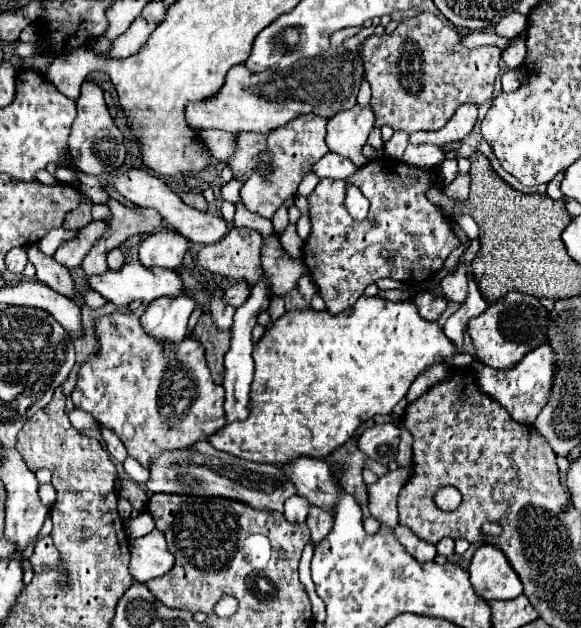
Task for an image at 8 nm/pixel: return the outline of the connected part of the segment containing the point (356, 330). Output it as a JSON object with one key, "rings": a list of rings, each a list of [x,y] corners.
{"rings":[[[363,295],[361,299],[357,299],[357,305],[353,305],[349,311],[343,311],[339,315],[331,315],[329,311],[315,311],[315,309],[285,311],[277,321],[271,323],[271,327],[265,331],[265,335],[253,347],[255,377],[253,377],[251,393],[249,393],[249,417],[245,421],[227,423],[221,431],[217,431],[215,435],[209,435],[207,441],[219,451],[225,451],[225,453],[235,455],[239,459],[247,459],[247,461],[255,461],[255,463],[279,463],[281,465],[281,463],[295,461],[303,455],[313,457],[313,459],[325,459],[335,449],[345,445],[353,437],[353,433],[357,431],[357,427],[361,423],[365,423],[367,419],[371,419],[375,415],[391,413],[391,409],[407,395],[413,379],[419,373],[423,373],[427,367],[431,367],[435,363],[445,363],[445,355],[455,355],[455,353],[457,351],[455,351],[453,343],[447,339],[447,335],[443,333],[443,329],[437,323],[427,323],[425,319],[421,319],[417,315],[417,307],[413,301],[393,303],[393,301],[385,301],[383,297],[365,297]]]}

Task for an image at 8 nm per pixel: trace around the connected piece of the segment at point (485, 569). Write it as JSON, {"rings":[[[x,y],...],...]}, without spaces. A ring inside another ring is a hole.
{"rings":[[[479,545],[469,565],[471,585],[485,601],[507,601],[523,593],[519,575],[509,565],[507,557],[495,545]]]}

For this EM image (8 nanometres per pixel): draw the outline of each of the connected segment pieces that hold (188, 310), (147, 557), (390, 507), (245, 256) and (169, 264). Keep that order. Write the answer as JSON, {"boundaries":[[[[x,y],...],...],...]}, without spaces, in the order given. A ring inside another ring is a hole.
{"boundaries":[[[[187,293],[177,297],[159,297],[149,303],[141,315],[145,331],[161,341],[181,341],[187,335],[187,321],[195,309],[195,299]]],[[[153,529],[149,535],[131,541],[131,565],[129,571],[135,581],[147,583],[165,575],[173,567],[173,555],[167,549],[161,531]]],[[[399,467],[369,485],[369,513],[383,525],[397,527],[397,497],[411,477],[411,467]]],[[[233,227],[221,243],[199,251],[199,265],[223,277],[243,279],[253,285],[261,275],[261,233],[245,227]]],[[[161,229],[139,243],[139,261],[145,267],[177,269],[189,249],[189,239],[173,229]]]]}

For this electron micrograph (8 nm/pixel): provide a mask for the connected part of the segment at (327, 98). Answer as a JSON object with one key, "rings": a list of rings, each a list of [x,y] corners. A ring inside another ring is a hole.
{"rings":[[[343,45],[329,47],[319,55],[319,59],[317,57],[305,59],[301,67],[291,67],[289,73],[285,71],[253,73],[245,65],[237,65],[229,71],[225,87],[213,99],[207,99],[205,103],[189,103],[185,115],[191,127],[223,129],[231,133],[273,131],[277,127],[283,127],[297,115],[305,113],[329,119],[339,111],[347,111],[355,105],[363,75],[365,71],[359,51],[349,51]]]}

